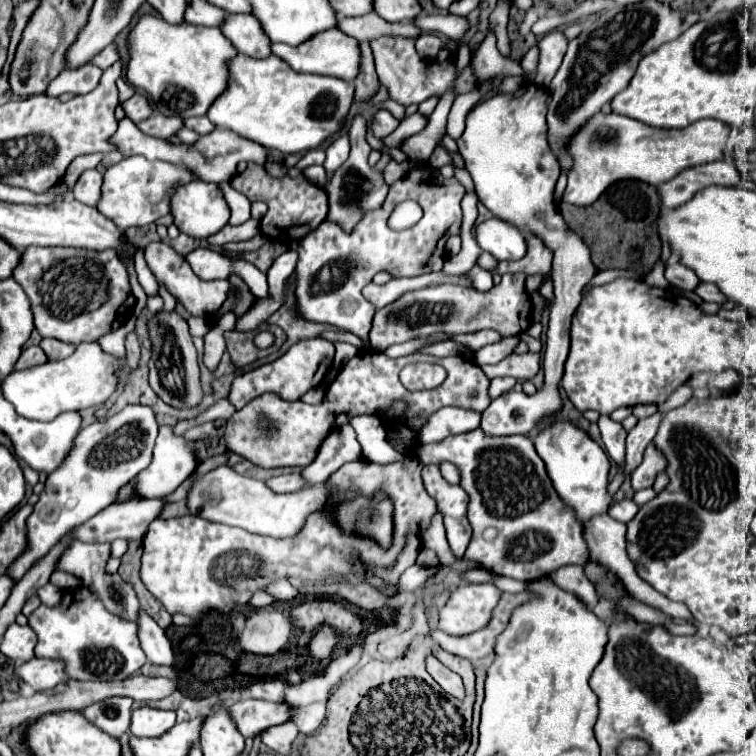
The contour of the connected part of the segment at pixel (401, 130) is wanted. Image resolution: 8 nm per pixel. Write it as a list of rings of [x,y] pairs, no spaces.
[[[413,113],[413,115],[409,115],[409,117],[405,117],[405,121],[399,123],[397,131],[391,133],[391,137],[385,137],[383,143],[385,143],[387,147],[397,147],[397,143],[399,143],[401,139],[411,137],[411,135],[419,133],[421,129],[425,129],[425,127],[427,127],[427,121],[429,121],[429,117],[425,117],[425,115],[421,115],[421,113]]]

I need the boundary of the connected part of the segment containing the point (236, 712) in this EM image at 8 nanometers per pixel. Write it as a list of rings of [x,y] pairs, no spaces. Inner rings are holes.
[[[239,701],[229,707],[229,713],[233,713],[233,719],[237,721],[237,727],[241,735],[255,737],[263,729],[283,723],[291,717],[287,705],[277,705],[271,701]]]

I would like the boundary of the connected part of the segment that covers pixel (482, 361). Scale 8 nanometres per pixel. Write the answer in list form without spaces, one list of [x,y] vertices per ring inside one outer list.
[[[513,335],[513,337],[503,337],[501,341],[479,349],[479,351],[475,353],[475,361],[477,361],[479,365],[495,365],[495,363],[503,361],[505,357],[509,357],[509,355],[515,351],[517,343],[519,343],[519,337],[517,337],[517,335]]]

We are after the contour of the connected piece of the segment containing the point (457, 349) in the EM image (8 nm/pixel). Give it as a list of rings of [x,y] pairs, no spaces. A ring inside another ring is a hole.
[[[445,341],[426,347],[425,349],[421,349],[421,351],[418,352],[443,358],[455,355],[463,355],[465,353],[465,349],[453,341]]]

